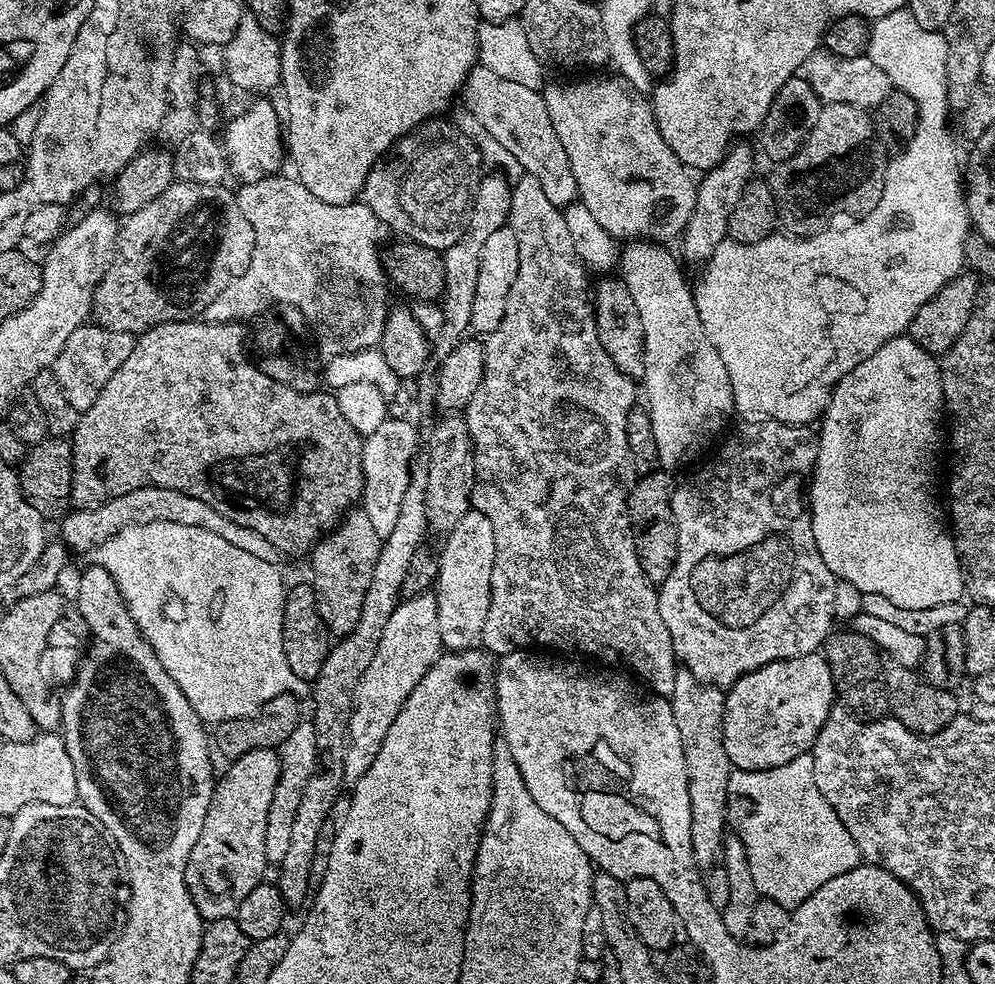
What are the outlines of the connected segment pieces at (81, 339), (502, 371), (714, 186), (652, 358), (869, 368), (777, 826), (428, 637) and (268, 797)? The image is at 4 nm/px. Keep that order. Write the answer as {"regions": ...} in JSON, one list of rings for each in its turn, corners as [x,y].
{"regions":[[[[85,322],[78,330],[74,330],[74,334],[66,338],[66,346],[62,346],[54,365],[54,375],[66,402],[70,402],[77,412],[85,412],[106,382],[110,382],[114,370],[118,370],[122,362],[130,358],[130,350],[134,350],[135,345],[136,336],[133,333],[106,328],[96,322]]],[[[527,174],[521,177],[520,181],[512,184],[512,201],[508,215],[508,224],[518,238],[518,278],[514,286],[510,286],[510,298],[506,302],[506,314],[502,322],[493,332],[487,333],[483,341],[484,373],[480,378],[480,385],[476,387],[470,398],[468,407],[462,412],[466,426],[470,430],[475,460],[475,484],[471,507],[486,514],[486,518],[490,518],[490,526],[494,526],[496,547],[492,601],[482,642],[489,651],[496,650],[498,656],[502,658],[512,652],[536,646],[532,645],[536,643],[549,644],[552,648],[573,648],[584,656],[605,656],[608,660],[616,660],[621,656],[633,668],[631,671],[655,695],[668,698],[674,690],[678,671],[676,651],[672,648],[670,630],[666,630],[666,622],[662,622],[657,585],[649,580],[640,565],[632,533],[632,520],[628,517],[628,496],[632,493],[632,485],[636,483],[638,473],[632,465],[630,446],[626,442],[626,418],[628,411],[637,403],[638,384],[628,377],[631,375],[625,369],[614,366],[610,354],[606,354],[602,346],[596,329],[596,309],[593,297],[590,295],[590,284],[588,288],[589,273],[585,264],[580,261],[579,254],[576,253],[574,238],[566,226],[563,211],[554,206],[550,198],[546,198],[546,190],[542,188],[542,182],[538,182],[538,178]]],[[[738,144],[729,147],[720,163],[707,169],[701,175],[704,177],[698,180],[696,205],[688,223],[682,228],[685,261],[688,259],[706,262],[712,256],[712,252],[728,235],[730,214],[734,214],[734,206],[738,206],[738,198],[742,198],[742,190],[746,190],[746,186],[754,178],[755,172],[752,171],[755,170],[756,164],[752,161],[752,152],[746,145]]],[[[632,242],[623,249],[622,252],[622,279],[624,284],[630,290],[630,294],[634,298],[634,306],[638,306],[638,314],[642,314],[642,324],[644,326],[644,367],[642,369],[642,375],[644,375],[644,384],[642,380],[642,392],[648,395],[648,401],[646,401],[646,407],[650,418],[652,419],[652,425],[654,426],[654,442],[658,442],[658,458],[660,459],[659,467],[664,470],[677,470],[683,464],[688,464],[720,431],[725,431],[724,423],[727,422],[731,416],[734,416],[734,409],[736,403],[732,397],[732,387],[730,386],[730,374],[726,374],[726,366],[722,362],[722,358],[718,354],[718,350],[712,345],[712,338],[704,333],[704,326],[702,324],[702,318],[700,317],[700,311],[696,305],[696,297],[694,295],[693,285],[688,285],[688,280],[684,277],[684,272],[680,269],[681,261],[671,256],[664,248],[659,248],[656,244],[644,244],[648,242]]],[[[892,336],[885,344],[878,346],[870,358],[845,373],[832,389],[832,396],[824,407],[824,415],[818,421],[818,443],[816,445],[816,464],[810,477],[810,511],[814,542],[822,554],[822,562],[830,566],[837,581],[857,588],[860,594],[882,594],[890,598],[896,608],[906,610],[926,610],[942,606],[944,602],[960,600],[966,592],[966,577],[960,566],[960,556],[956,552],[956,541],[952,539],[946,527],[946,508],[940,505],[942,492],[936,489],[936,471],[940,468],[940,448],[946,442],[940,436],[932,436],[932,400],[930,400],[930,366],[931,352],[924,348],[912,348],[908,340]]],[[[805,754],[786,762],[777,768],[767,768],[761,772],[751,773],[752,796],[756,799],[756,809],[752,812],[752,829],[748,836],[756,848],[747,849],[748,869],[756,883],[756,891],[761,897],[776,904],[798,906],[810,898],[830,878],[846,874],[846,870],[855,868],[862,857],[858,846],[844,846],[842,836],[842,818],[826,802],[814,780],[814,762],[811,755]]],[[[431,591],[420,596],[401,599],[394,614],[390,614],[390,622],[386,622],[386,630],[382,630],[382,638],[378,641],[378,650],[374,650],[374,658],[370,666],[366,666],[366,674],[362,674],[362,682],[358,682],[358,690],[354,694],[352,713],[348,719],[348,747],[344,749],[344,774],[349,781],[356,782],[370,770],[376,755],[382,750],[382,742],[390,734],[390,726],[402,710],[406,698],[418,686],[418,682],[434,666],[434,662],[442,654],[440,635],[438,634],[438,605]]],[[[275,748],[250,750],[250,754],[242,754],[227,766],[228,773],[215,781],[210,806],[206,810],[206,822],[202,822],[202,834],[198,834],[198,842],[194,842],[194,850],[190,850],[186,866],[186,886],[190,890],[190,898],[194,898],[194,906],[198,906],[198,914],[205,922],[220,920],[223,916],[235,917],[242,898],[246,898],[246,894],[250,894],[250,890],[265,879],[264,867],[270,856],[266,830],[270,802],[274,802],[274,790],[280,777],[280,753]]]]}

